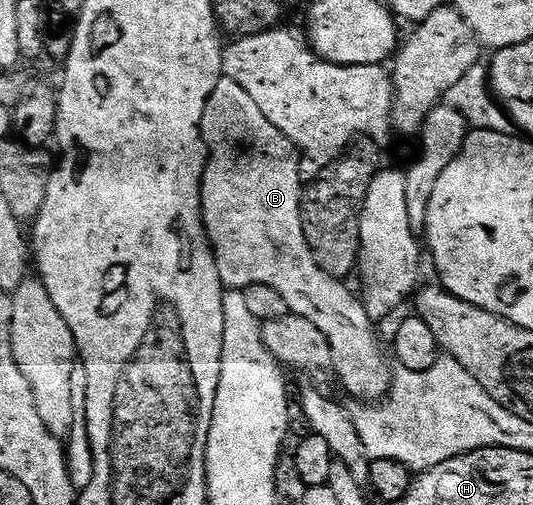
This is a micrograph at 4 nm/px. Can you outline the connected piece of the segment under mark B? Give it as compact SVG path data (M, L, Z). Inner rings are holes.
M226 76L219 79L213 96L207 101L207 113L227 114L223 130L227 134L251 134L251 147L248 150L234 150L223 146L220 150L210 151L207 164L203 168L203 227L207 229L207 238L211 241L211 251L217 260L217 272L227 290L242 292L246 286L269 284L277 288L285 299L288 311L297 316L305 316L312 324L317 324L329 340L333 352L335 377L338 385L343 385L349 393L363 404L374 404L387 397L393 377L392 367L387 367L383 359L383 350L375 339L376 327L365 312L362 301L347 287L346 281L321 272L313 252L305 240L305 228L301 220L303 207L304 179L299 177L299 163L296 151L276 126L269 124L265 112L257 108L253 96L237 84L237 80Z

